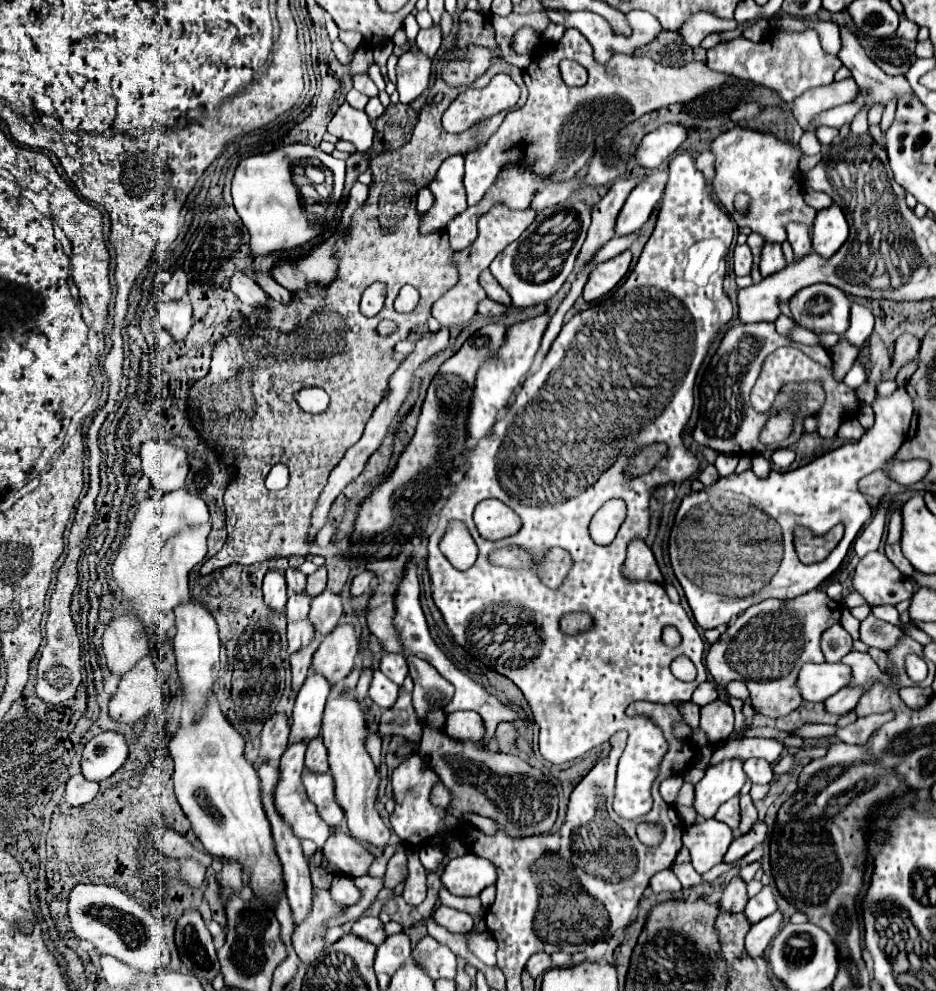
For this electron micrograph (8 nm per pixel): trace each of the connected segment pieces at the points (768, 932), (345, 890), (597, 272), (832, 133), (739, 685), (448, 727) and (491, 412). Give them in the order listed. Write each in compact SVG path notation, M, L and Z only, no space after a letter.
M776 911L772 915L764 917L762 921L754 923L746 935L746 951L752 957L762 955L768 949L770 941L776 937L776 933L782 929L782 925L784 925L784 913L782 911Z
M334 877L332 887L330 887L330 895L332 895L332 901L342 907L356 905L362 899L360 889L354 885L354 881L350 877Z
M624 251L618 257L596 265L596 269L588 277L582 297L588 303L592 303L592 301L604 297L606 293L610 293L624 279L624 275L630 271L630 263L632 263L632 253Z
M820 127L820 129L816 129L816 137L826 147L826 145L830 145L838 137L838 131L832 129L832 127Z
M740 680L730 681L730 683L724 687L724 693L730 695L730 697L738 697L738 699L746 699L746 697L748 697L748 689L746 689L744 681Z
M454 711L446 717L444 731L455 739L482 739L486 725L476 711Z
M540 315L536 319L512 325L510 333L506 335L506 345L500 349L498 357L492 359L492 363L488 363L484 369L480 369L480 377L476 379L476 389L474 389L474 399L472 399L472 413L470 413L470 419L468 419L470 437L482 439L482 437L490 435L492 425L498 419L498 413L502 413L502 409L508 407L508 403L512 399L512 393L520 385L520 379L530 369L548 321L550 321L548 315Z

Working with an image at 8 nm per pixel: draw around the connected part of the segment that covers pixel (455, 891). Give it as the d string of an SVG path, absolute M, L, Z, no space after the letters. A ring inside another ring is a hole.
M474 853L454 857L442 871L442 883L452 895L478 897L482 889L494 885L498 879L498 867Z

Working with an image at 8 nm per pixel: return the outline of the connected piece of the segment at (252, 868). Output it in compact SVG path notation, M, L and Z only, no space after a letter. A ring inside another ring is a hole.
M214 691L208 693L206 707L190 725L178 725L168 743L168 751L174 761L174 789L178 803L182 805L182 811L190 819L192 829L202 841L204 849L212 857L238 859L250 871L252 889L256 889L256 893L264 893L264 897L276 897L284 889L284 879L280 859L276 857L274 851L270 825L260 801L260 779L256 775L254 765L244 757L244 737L220 711Z

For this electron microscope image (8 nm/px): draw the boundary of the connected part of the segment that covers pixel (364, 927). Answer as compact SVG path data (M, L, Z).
M364 915L358 921L354 921L352 933L362 937L364 941L370 941L372 945L380 945L386 939L384 923L378 917L372 917L372 915Z

